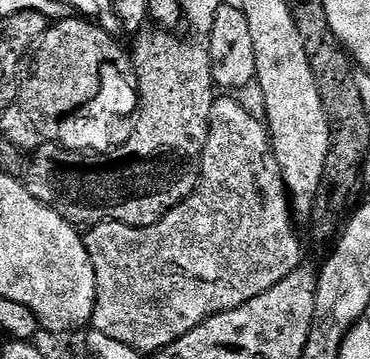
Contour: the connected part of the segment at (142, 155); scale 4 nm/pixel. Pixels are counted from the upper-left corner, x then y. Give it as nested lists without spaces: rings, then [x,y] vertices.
[[[171,31],[147,32],[140,32],[134,38],[134,41],[136,41],[135,53],[133,49],[133,68],[139,91],[139,112],[134,118],[135,129],[131,133],[131,138],[121,147],[112,149],[110,153],[78,153],[75,149],[62,149],[60,145],[43,143],[40,144],[41,147],[35,154],[33,152],[30,154],[25,170],[25,184],[29,195],[33,195],[33,199],[45,203],[45,207],[53,207],[53,211],[57,211],[57,215],[61,215],[73,226],[90,227],[92,225],[99,225],[102,221],[116,221],[122,225],[132,225],[134,229],[144,229],[147,225],[156,225],[166,213],[173,211],[173,207],[177,207],[185,198],[191,196],[195,188],[199,186],[201,158],[205,151],[205,143],[209,135],[209,127],[211,126],[211,112],[213,111],[213,103],[217,96],[217,86],[213,79],[213,71],[211,70],[210,48],[204,42],[202,45],[199,41],[182,41],[181,38],[175,37],[179,35]]]

